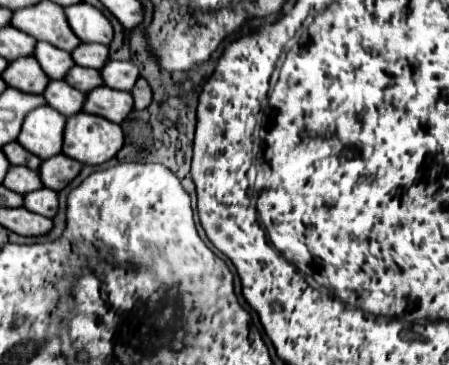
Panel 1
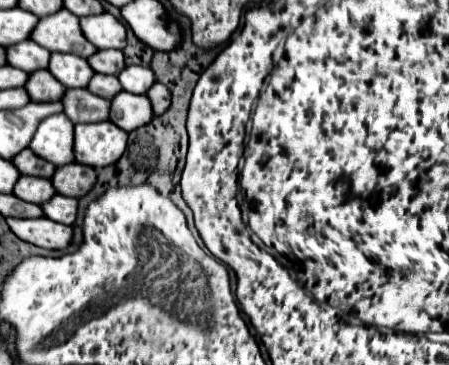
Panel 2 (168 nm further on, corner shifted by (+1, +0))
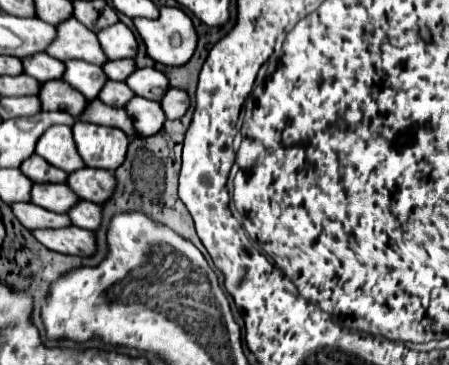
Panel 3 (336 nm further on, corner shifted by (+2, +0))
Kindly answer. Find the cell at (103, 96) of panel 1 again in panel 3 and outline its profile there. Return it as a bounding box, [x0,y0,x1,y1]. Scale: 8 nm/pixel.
[124,96,166,136]

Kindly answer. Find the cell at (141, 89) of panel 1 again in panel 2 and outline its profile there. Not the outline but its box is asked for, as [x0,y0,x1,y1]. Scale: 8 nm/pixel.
[147,82,171,116]

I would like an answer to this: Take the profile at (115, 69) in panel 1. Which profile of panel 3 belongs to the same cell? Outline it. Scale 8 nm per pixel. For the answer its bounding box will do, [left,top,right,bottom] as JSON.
[126,68,170,100]

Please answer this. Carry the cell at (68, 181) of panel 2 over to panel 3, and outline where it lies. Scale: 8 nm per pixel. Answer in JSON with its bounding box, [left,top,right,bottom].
[66,168,114,204]

